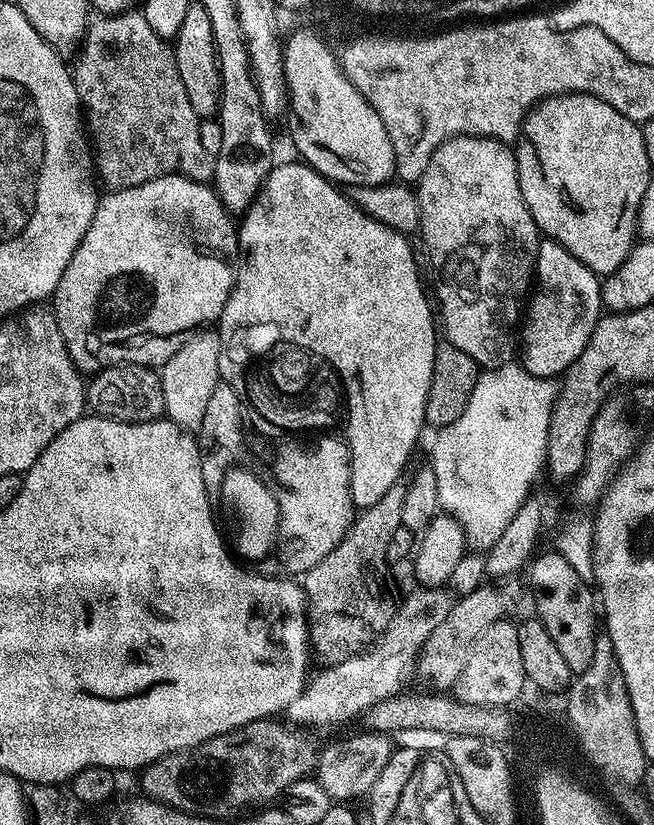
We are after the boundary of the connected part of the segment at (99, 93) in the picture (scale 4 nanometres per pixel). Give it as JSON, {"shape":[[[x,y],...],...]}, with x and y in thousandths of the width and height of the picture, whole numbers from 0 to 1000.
{"shape":[[[219,13],[159,17],[147,23],[135,30],[115,74],[116,82],[113,78],[113,96],[116,113],[131,132],[131,155],[144,176],[144,204],[151,217],[157,222],[161,218],[171,230],[203,228],[243,213],[283,213],[307,221],[323,219],[330,195],[309,177],[304,162],[309,145],[300,139],[297,128],[291,128],[284,104],[278,104],[278,90],[272,90],[265,55],[235,41]]]}

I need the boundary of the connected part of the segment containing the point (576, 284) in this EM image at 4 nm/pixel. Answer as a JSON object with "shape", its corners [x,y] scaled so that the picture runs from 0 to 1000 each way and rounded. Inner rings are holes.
{"shape":[[[827,290],[820,309],[820,333],[817,336],[817,358],[806,365],[804,382],[798,388],[798,440],[801,446],[818,456],[839,458],[855,457],[869,450],[869,445],[881,438],[884,429],[902,415],[902,405],[920,382],[920,365],[917,361],[919,336],[902,328],[894,320],[884,318],[865,298],[852,291]]]}

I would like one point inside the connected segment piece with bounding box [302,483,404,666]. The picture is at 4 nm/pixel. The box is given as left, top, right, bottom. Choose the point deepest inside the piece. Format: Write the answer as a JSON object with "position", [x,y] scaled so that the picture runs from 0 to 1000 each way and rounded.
{"position":[529,742]}

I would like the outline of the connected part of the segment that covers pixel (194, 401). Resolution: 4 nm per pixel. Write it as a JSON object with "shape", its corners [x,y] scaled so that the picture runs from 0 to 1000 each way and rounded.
{"shape":[[[307,400],[300,404],[297,410],[291,410],[291,415],[284,415],[278,419],[278,424],[272,424],[272,429],[260,433],[243,447],[245,462],[248,463],[248,482],[251,484],[251,504],[261,509],[265,514],[271,514],[274,519],[304,521],[309,516],[309,507],[315,503],[315,491],[321,488],[321,481],[327,479],[330,469],[339,464],[335,456],[336,432],[335,401]]]}

